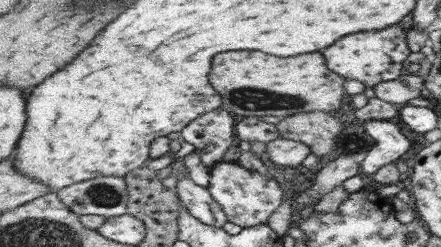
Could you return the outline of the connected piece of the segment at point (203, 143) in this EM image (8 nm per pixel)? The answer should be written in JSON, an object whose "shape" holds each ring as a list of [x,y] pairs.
{"shape":[[[219,107],[189,123],[181,131],[181,137],[184,142],[195,146],[202,163],[213,169],[223,162],[225,151],[233,145],[237,136],[236,124],[237,117]]]}

